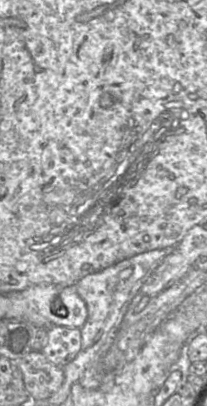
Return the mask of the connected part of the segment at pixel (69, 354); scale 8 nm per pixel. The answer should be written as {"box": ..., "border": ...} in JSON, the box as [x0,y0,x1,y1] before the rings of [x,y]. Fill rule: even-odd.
{"box":[41,325,81,367],"border":[[[58,325],[47,328],[47,332],[47,343],[41,352],[49,361],[63,367],[72,361],[81,349],[81,330]]]}

